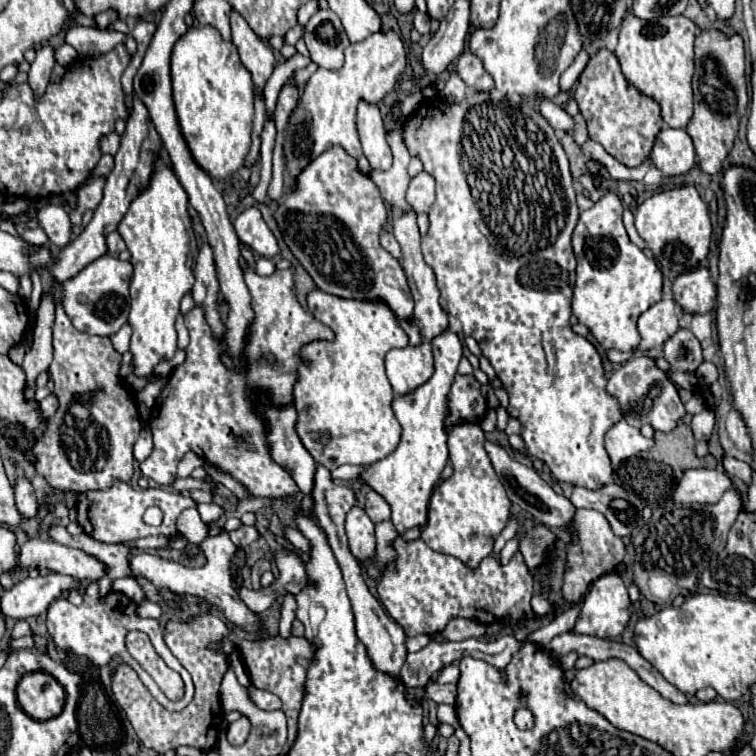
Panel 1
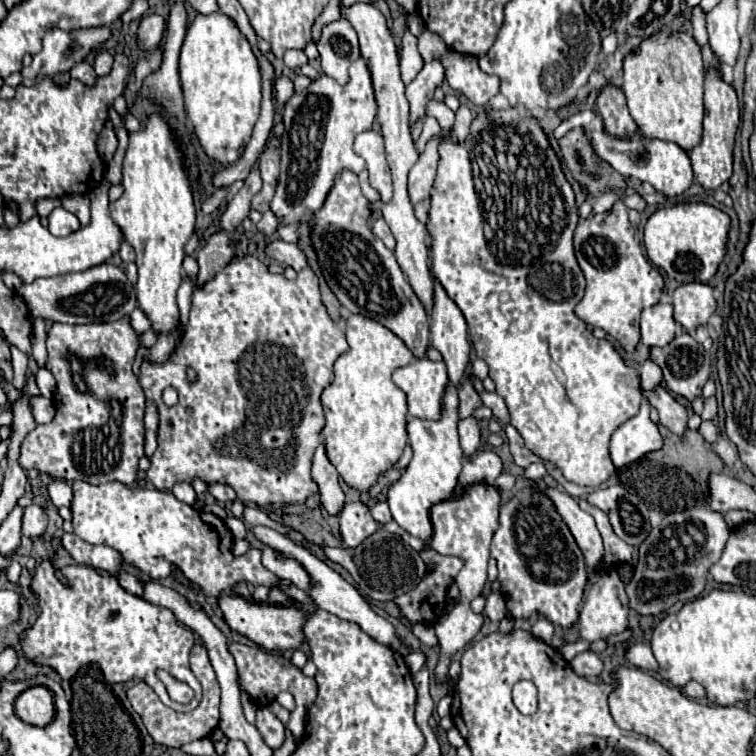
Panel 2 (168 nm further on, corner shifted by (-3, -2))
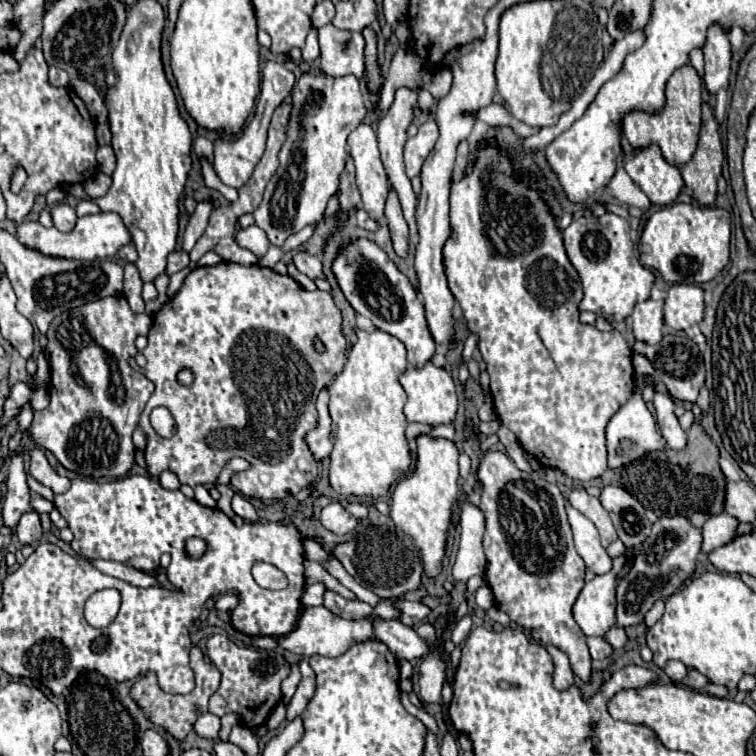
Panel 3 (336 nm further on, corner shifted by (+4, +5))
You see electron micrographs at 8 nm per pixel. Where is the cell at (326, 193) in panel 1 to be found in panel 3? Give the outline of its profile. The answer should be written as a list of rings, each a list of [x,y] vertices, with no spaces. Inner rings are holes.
[[[353,238],[347,242],[335,256],[331,270],[343,290],[347,302],[355,308],[355,312],[367,316],[379,330],[399,338],[407,348],[407,360],[413,368],[421,368],[435,354],[435,342],[431,340],[423,304],[417,298],[415,288],[409,280],[397,270],[397,266],[389,260],[389,256],[367,238]]]

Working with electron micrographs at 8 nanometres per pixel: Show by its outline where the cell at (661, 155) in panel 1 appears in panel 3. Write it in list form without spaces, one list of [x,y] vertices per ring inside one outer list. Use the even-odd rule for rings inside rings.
[[[657,144],[633,148],[631,158],[625,162],[625,172],[657,206],[671,204],[683,186],[681,170],[663,158]]]

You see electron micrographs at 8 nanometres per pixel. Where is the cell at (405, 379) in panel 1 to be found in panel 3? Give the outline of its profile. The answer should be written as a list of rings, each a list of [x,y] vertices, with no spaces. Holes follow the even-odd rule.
[[[427,362],[423,368],[409,366],[399,376],[399,382],[403,390],[407,392],[407,404],[405,404],[407,422],[423,422],[423,424],[439,426],[439,424],[447,424],[455,420],[457,392],[455,392],[455,382],[445,368],[437,368],[433,366],[433,362]]]

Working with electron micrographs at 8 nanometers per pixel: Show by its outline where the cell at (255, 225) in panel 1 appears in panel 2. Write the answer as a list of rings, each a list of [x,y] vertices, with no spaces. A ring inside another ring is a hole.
[[[282,239],[270,241],[266,253],[284,265],[290,265],[294,271],[302,271],[306,267],[306,255],[296,245],[290,245]]]

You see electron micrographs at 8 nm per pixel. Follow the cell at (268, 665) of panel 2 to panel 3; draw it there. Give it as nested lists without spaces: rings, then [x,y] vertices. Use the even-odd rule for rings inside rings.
[[[215,634],[207,640],[207,654],[221,672],[221,686],[215,696],[211,696],[209,712],[217,716],[237,712],[243,726],[263,726],[269,712],[281,700],[281,682],[289,676],[289,662],[285,662],[277,650],[255,650],[247,646],[237,646],[221,634]]]

